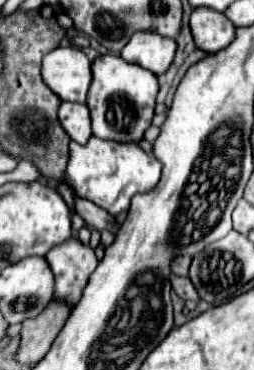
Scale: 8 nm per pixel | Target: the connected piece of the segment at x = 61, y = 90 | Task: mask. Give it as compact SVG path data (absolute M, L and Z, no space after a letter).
M59 46L43 58L41 76L61 100L85 104L91 84L91 60L75 46Z

